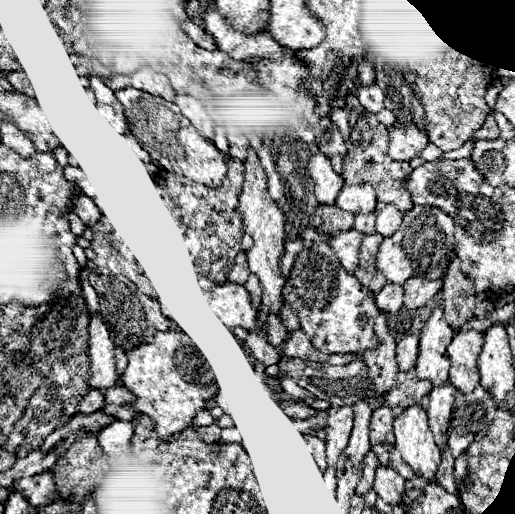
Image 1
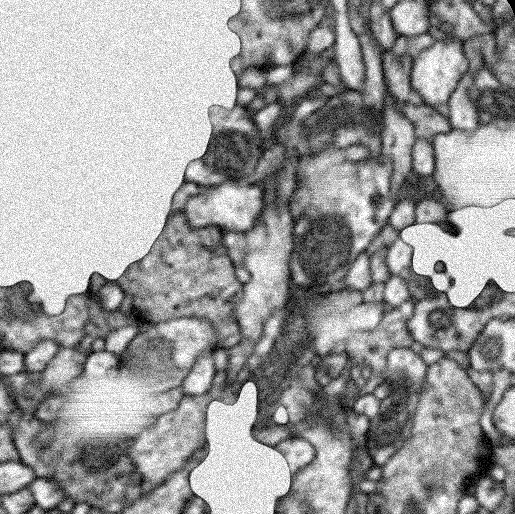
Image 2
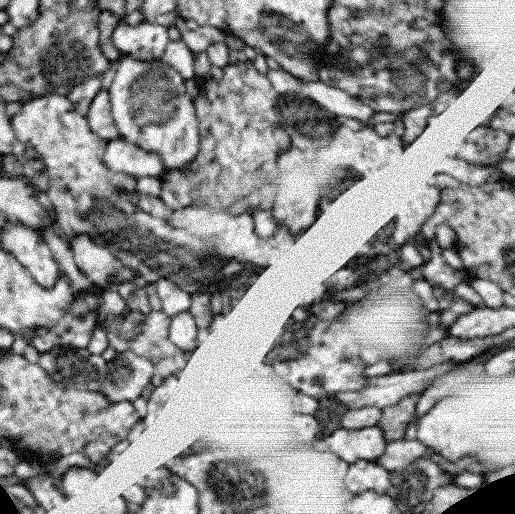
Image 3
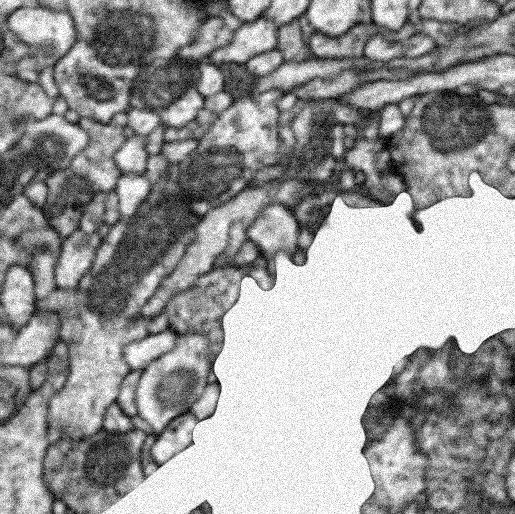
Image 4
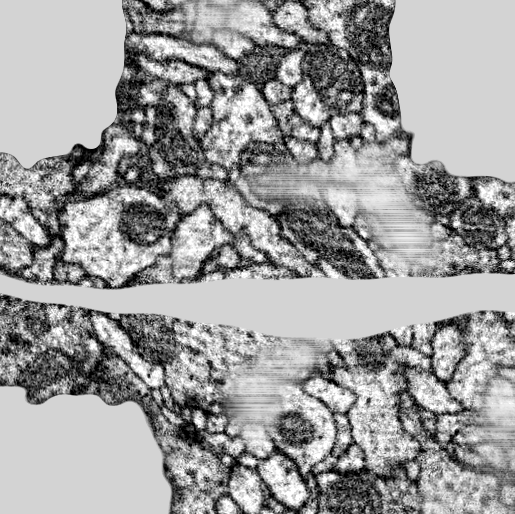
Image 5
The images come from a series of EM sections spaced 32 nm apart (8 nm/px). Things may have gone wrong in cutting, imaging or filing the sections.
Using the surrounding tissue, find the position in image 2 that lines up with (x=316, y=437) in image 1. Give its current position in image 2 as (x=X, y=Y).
(x=327, y=45)

